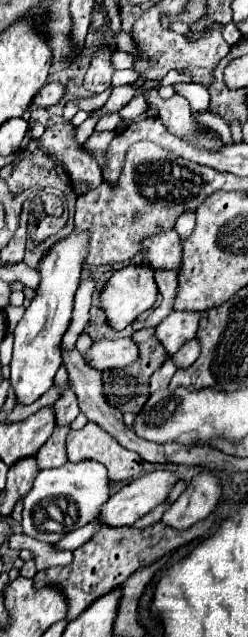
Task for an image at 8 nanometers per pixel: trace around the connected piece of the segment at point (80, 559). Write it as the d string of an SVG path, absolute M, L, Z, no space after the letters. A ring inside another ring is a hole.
M154 523L146 529L138 527L102 527L96 531L96 535L78 547L74 551L74 559L66 567L52 567L48 571L40 571L34 575L34 581L38 585L44 583L54 583L64 589L66 599L68 599L68 615L66 619L76 619L92 601L102 597L104 593L112 591L114 587L122 585L132 573L138 569L154 563L168 551L184 545L186 541L192 541L190 531L176 531L164 523Z

